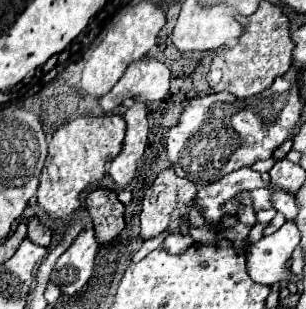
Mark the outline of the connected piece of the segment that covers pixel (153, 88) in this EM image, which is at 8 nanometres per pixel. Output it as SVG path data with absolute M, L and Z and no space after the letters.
M142 57L126 69L122 79L100 99L100 107L104 113L112 113L126 97L134 99L166 99L170 87L170 69L154 59Z

